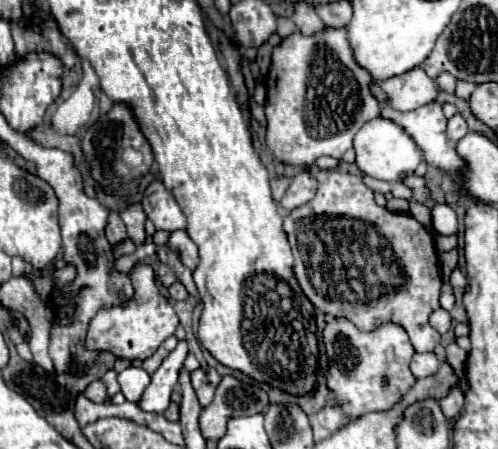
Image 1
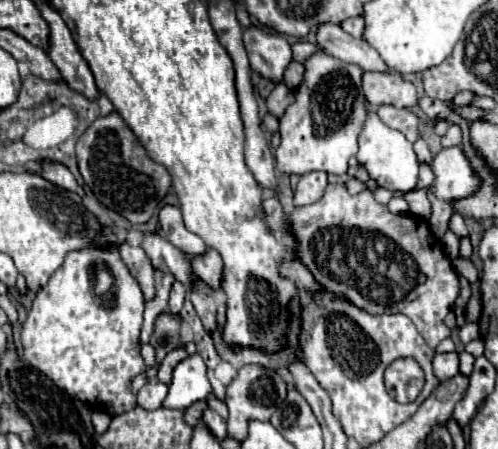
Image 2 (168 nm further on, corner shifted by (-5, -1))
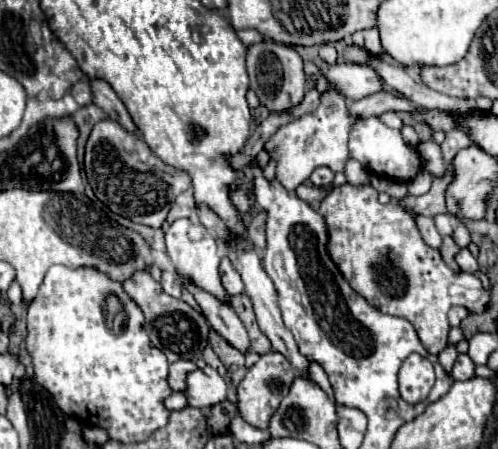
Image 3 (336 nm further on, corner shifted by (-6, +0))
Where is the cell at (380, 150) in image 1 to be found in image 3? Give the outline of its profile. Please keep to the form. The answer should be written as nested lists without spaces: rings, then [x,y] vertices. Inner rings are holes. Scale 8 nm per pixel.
[[[365,117],[365,119],[355,121],[355,127],[349,137],[349,153],[369,173],[375,173],[379,177],[391,177],[397,181],[411,181],[417,175],[417,171],[421,169],[419,153],[403,141],[399,129],[387,127],[379,117]]]

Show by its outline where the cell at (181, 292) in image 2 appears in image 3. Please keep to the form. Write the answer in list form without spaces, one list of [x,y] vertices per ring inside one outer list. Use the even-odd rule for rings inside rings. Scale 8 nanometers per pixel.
[[[165,269],[163,271],[163,279],[161,279],[161,287],[167,295],[171,297],[181,297],[181,283],[179,283],[179,277],[177,277],[177,271],[175,269]]]

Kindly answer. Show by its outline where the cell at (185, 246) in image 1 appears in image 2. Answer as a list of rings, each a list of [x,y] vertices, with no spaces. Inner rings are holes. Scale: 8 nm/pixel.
[[[208,250],[206,254],[202,256],[186,256],[196,272],[196,276],[206,282],[210,288],[218,290],[220,288],[220,282],[222,282],[222,258],[218,256],[218,252],[214,250]]]

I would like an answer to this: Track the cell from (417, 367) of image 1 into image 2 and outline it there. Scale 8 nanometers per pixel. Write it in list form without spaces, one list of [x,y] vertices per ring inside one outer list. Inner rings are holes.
[[[458,352],[450,354],[436,354],[434,358],[434,372],[440,380],[450,380],[456,374],[460,374],[460,358]]]

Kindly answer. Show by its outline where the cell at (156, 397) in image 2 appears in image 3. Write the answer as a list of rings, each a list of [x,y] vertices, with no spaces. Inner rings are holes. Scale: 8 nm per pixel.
[[[173,391],[169,397],[163,399],[163,403],[165,403],[167,409],[183,409],[183,407],[187,407],[187,399],[179,391]]]

